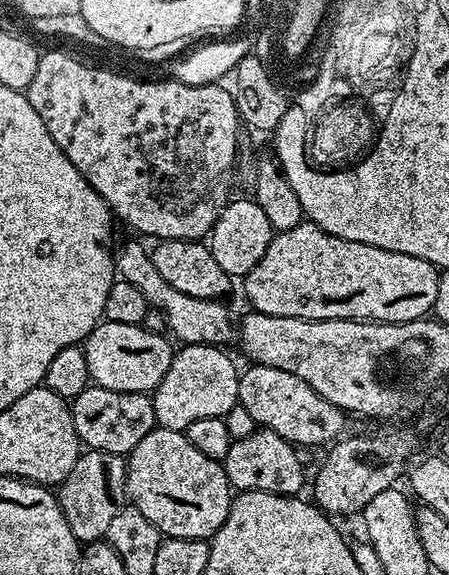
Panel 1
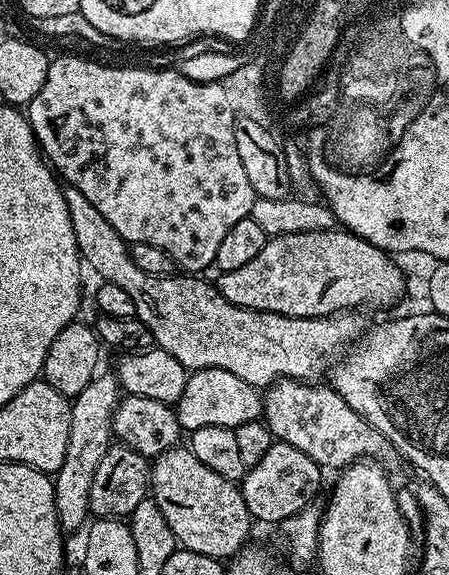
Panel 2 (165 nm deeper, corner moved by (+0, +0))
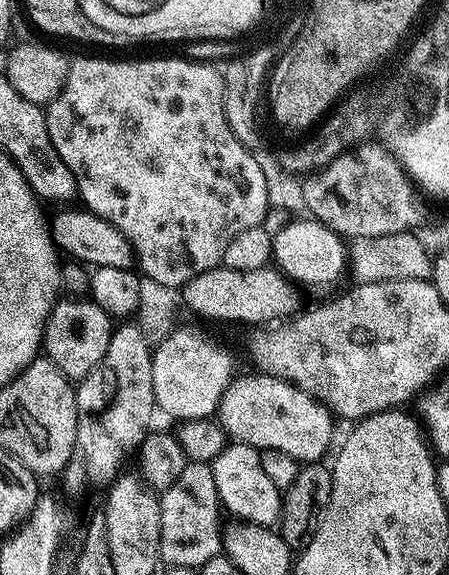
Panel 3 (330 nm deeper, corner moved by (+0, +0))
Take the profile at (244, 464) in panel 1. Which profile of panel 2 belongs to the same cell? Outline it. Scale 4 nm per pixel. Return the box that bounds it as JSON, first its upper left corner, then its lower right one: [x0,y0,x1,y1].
[238,442,322,526]

